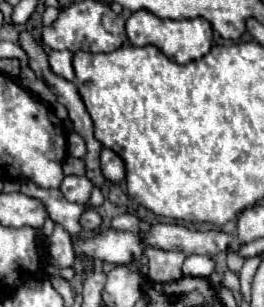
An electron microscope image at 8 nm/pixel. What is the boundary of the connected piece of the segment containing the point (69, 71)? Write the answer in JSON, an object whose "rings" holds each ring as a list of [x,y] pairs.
{"rings":[[[61,50],[61,52],[51,52],[49,54],[49,64],[51,70],[57,76],[63,76],[65,80],[75,82],[75,72],[73,72],[73,52],[69,50]]]}

